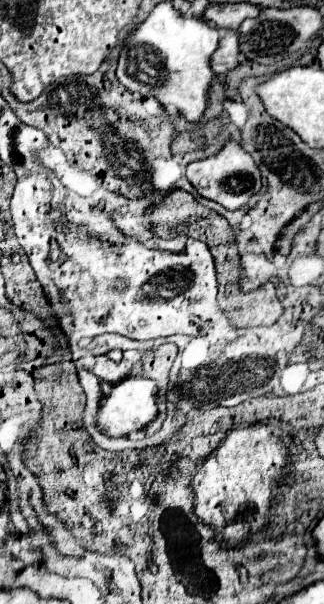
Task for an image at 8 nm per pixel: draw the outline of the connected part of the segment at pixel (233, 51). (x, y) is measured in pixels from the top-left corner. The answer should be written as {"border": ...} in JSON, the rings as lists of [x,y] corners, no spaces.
{"border":[[[226,33],[220,37],[216,53],[212,55],[212,71],[216,75],[228,73],[230,69],[238,67],[242,61],[242,53],[238,49],[238,37],[234,33]]]}

